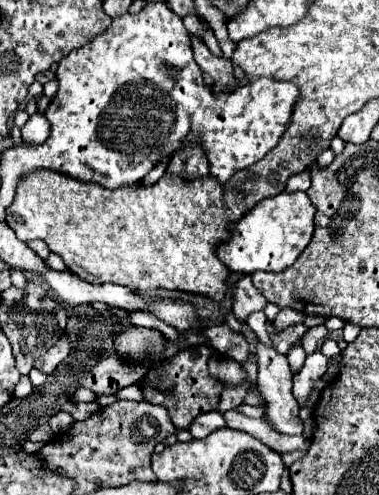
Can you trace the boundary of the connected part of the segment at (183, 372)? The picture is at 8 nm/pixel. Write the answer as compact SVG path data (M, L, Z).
M195 345L189 349L183 349L175 355L175 361L167 365L167 369L159 369L159 373L147 373L147 385L143 387L145 401L163 405L169 411L169 417L177 429L187 429L195 417L201 413L213 411L219 403L219 395L223 391L223 385L211 377L207 359L213 355L213 351L207 345Z

